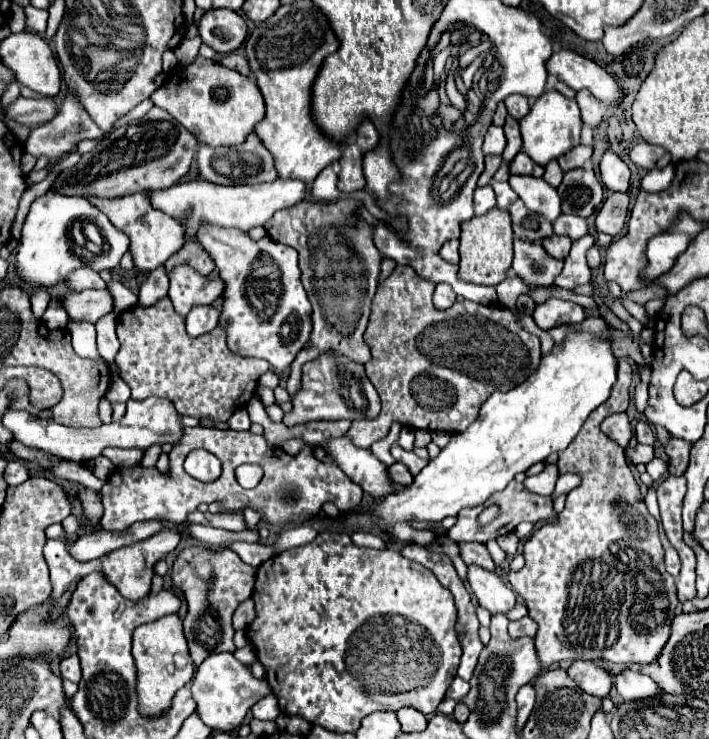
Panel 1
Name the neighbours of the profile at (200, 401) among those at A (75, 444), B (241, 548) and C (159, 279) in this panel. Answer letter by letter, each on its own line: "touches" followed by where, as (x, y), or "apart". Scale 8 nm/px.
A: touches (161, 398)
B: apart
C: touches (152, 304)

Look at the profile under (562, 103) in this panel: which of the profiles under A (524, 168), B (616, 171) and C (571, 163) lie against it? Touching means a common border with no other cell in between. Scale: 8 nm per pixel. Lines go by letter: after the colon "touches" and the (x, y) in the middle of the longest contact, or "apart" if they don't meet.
A: touches (528, 156)
B: apart
C: touches (568, 150)

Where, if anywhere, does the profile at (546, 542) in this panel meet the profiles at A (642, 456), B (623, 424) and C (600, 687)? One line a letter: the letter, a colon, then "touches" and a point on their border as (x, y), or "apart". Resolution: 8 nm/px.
A: touches (627, 458)
B: touches (607, 434)
C: touches (587, 660)

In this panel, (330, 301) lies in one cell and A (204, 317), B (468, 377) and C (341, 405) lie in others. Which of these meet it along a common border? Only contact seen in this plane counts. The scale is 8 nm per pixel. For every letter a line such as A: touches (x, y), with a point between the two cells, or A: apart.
A: apart
B: touches (367, 325)
C: touches (320, 357)

